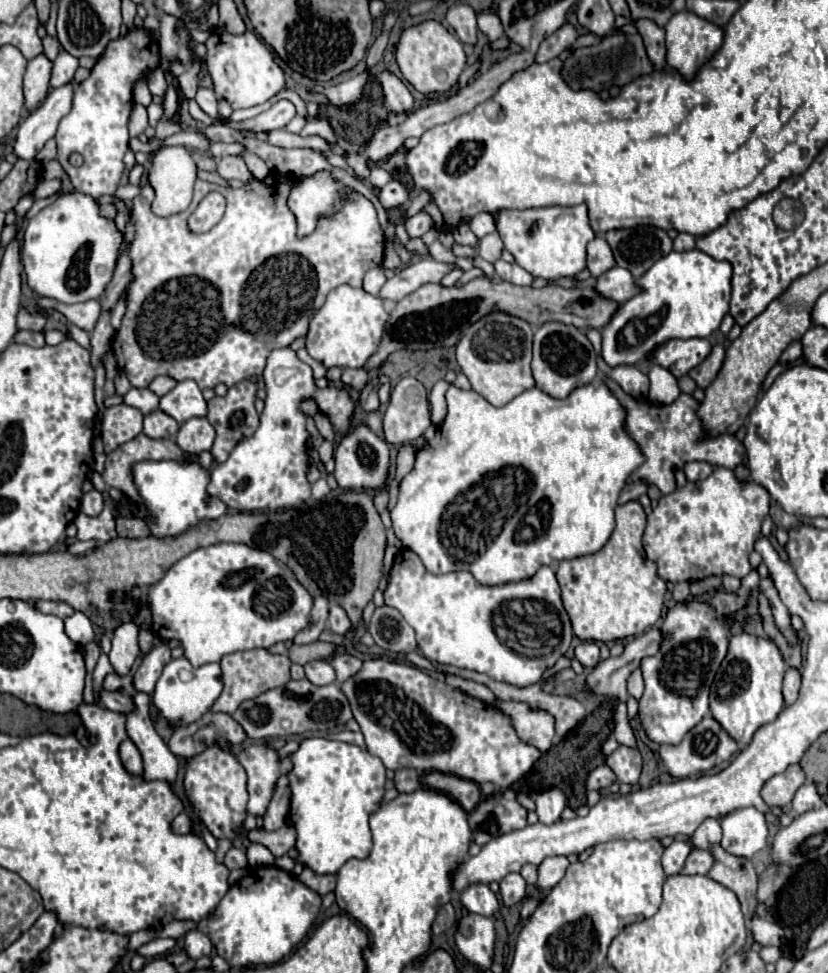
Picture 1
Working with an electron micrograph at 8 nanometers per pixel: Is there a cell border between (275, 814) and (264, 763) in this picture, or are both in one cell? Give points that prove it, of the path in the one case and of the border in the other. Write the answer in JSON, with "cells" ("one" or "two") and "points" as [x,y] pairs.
{"cells":"two","points":[[263,817],[268,804],[271,802],[278,778],[281,775],[287,775]]}

